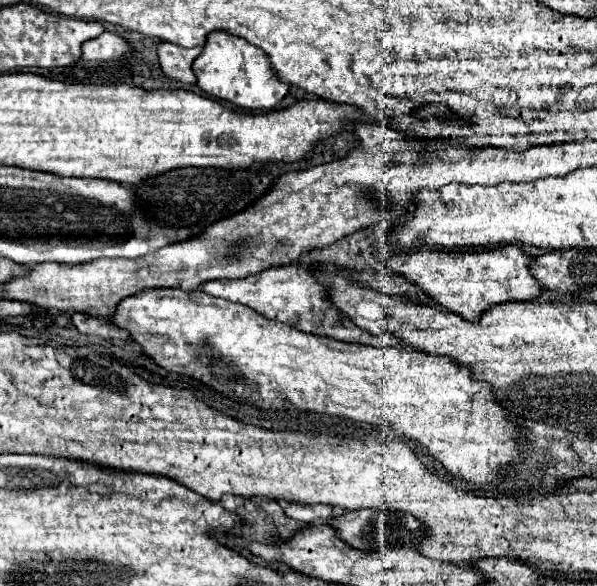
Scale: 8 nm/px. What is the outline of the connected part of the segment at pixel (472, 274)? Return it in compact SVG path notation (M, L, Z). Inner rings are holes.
M515 244L509 246L501 246L495 250L485 250L485 252L443 252L443 250L419 250L419 252L395 252L389 258L389 268L403 276L407 282L411 282L413 286L421 288L423 294L433 302L439 304L459 316L463 316L465 320L477 320L481 316L481 312L493 304L501 304L501 302L513 302L513 300L533 300L535 296L539 296L541 284L531 276L529 272L529 262L531 256L521 250Z

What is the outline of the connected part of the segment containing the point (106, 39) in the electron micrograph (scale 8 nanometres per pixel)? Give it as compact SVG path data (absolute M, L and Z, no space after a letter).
M103 32L101 36L97 36L93 40L87 40L81 46L81 52L83 52L81 54L83 60L113 60L113 58L119 58L119 56L127 54L129 44L117 34Z

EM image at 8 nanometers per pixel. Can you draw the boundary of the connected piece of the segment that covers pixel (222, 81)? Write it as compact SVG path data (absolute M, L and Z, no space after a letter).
M223 30L211 32L207 36L203 52L193 62L193 72L197 76L197 86L205 94L249 110L271 110L289 92L289 84L281 82L275 70L271 70L265 52Z

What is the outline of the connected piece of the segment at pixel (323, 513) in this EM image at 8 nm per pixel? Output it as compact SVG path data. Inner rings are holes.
M283 502L283 510L289 518L295 518L299 522L311 524L315 520L329 520L333 516L333 508L331 506L301 506L301 504L287 504Z

